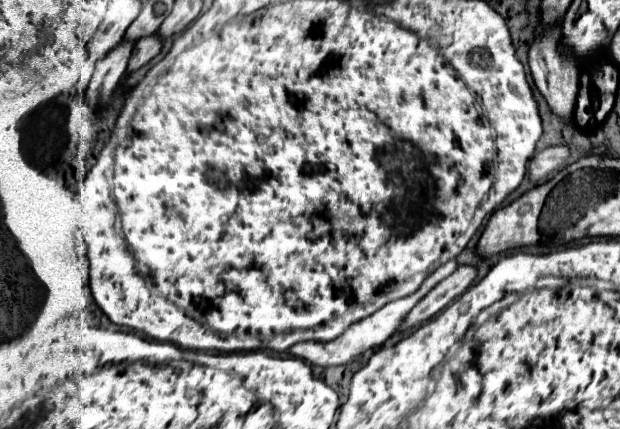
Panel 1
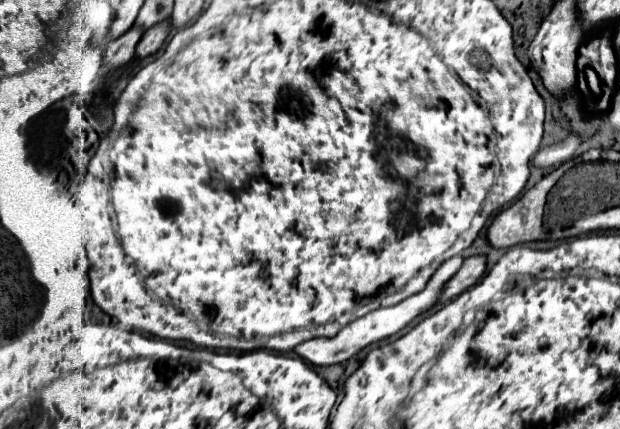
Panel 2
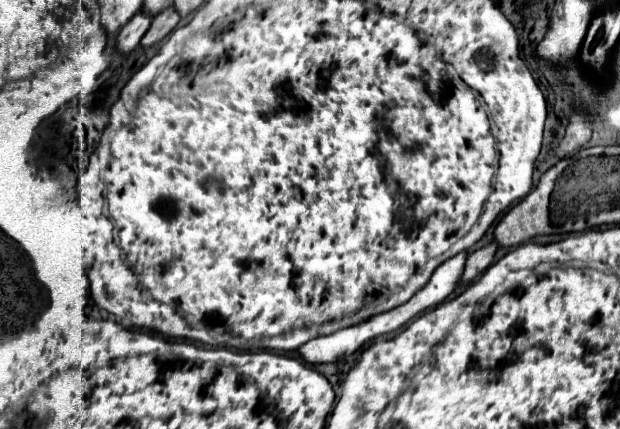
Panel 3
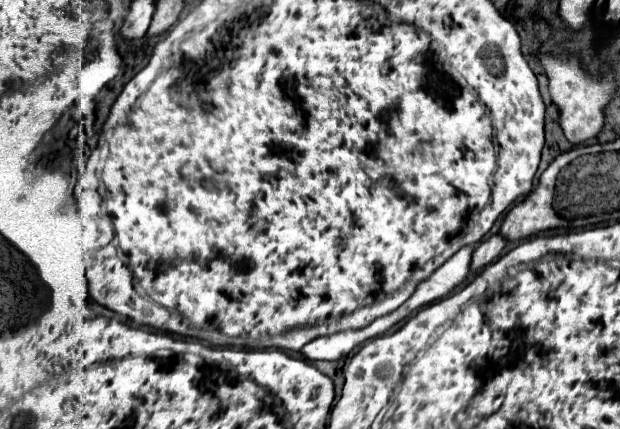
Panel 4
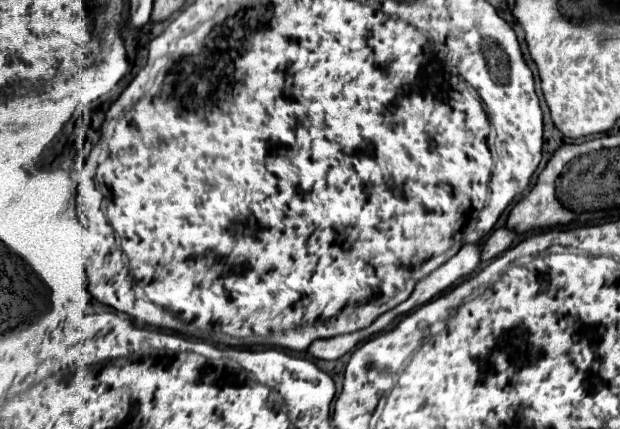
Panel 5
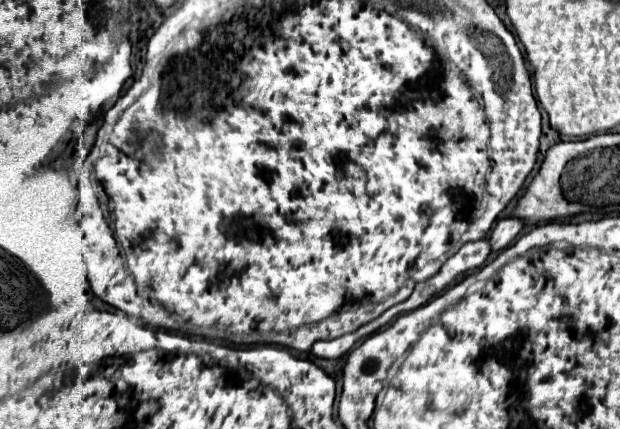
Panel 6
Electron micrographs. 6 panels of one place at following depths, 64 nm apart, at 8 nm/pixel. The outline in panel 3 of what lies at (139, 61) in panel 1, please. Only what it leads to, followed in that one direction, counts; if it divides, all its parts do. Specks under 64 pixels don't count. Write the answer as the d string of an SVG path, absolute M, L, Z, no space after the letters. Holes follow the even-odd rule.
M168 8L168 12L160 12L160 16L156 16L148 28L148 32L144 34L144 38L140 40L140 46L142 48L150 48L154 46L156 42L160 42L164 36L168 36L176 26L178 26L180 18L178 18L178 12L172 8Z

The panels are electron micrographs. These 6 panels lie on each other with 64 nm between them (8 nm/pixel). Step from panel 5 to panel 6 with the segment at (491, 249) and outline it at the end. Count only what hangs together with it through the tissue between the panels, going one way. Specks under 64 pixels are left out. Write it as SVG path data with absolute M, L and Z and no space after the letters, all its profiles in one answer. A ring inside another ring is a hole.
M504 218L496 224L496 228L492 230L488 242L490 242L490 248L492 252L500 252L504 248L508 248L516 236L520 234L520 230L524 230L524 222L522 220L516 220L516 218Z

